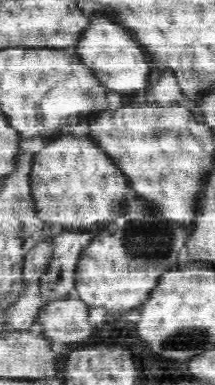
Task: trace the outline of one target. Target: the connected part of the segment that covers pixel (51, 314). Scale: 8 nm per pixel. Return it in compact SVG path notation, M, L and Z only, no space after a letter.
M63 299L44 305L37 321L45 323L45 333L53 341L75 343L87 339L95 325L89 322L91 306L83 299Z

